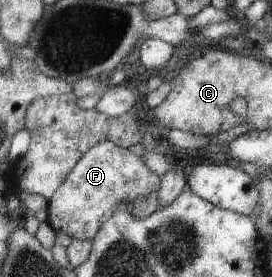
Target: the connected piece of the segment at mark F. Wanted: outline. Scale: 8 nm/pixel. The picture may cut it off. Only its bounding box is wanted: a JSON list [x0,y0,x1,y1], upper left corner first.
[46,141,161,242]

